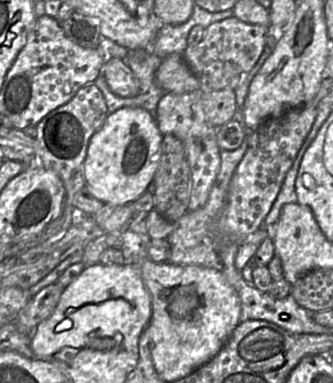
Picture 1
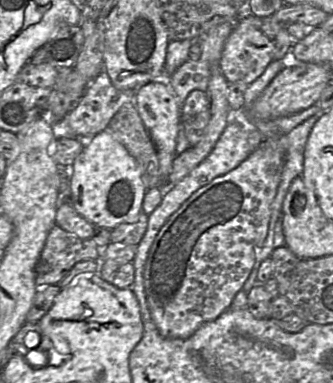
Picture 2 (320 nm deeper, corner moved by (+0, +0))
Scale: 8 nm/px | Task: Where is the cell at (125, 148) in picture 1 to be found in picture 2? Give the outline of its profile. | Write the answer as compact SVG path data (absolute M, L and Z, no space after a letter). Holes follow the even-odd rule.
M108 130L88 139L69 169L70 202L82 217L97 228L110 230L121 223L136 221L147 189L138 163Z

